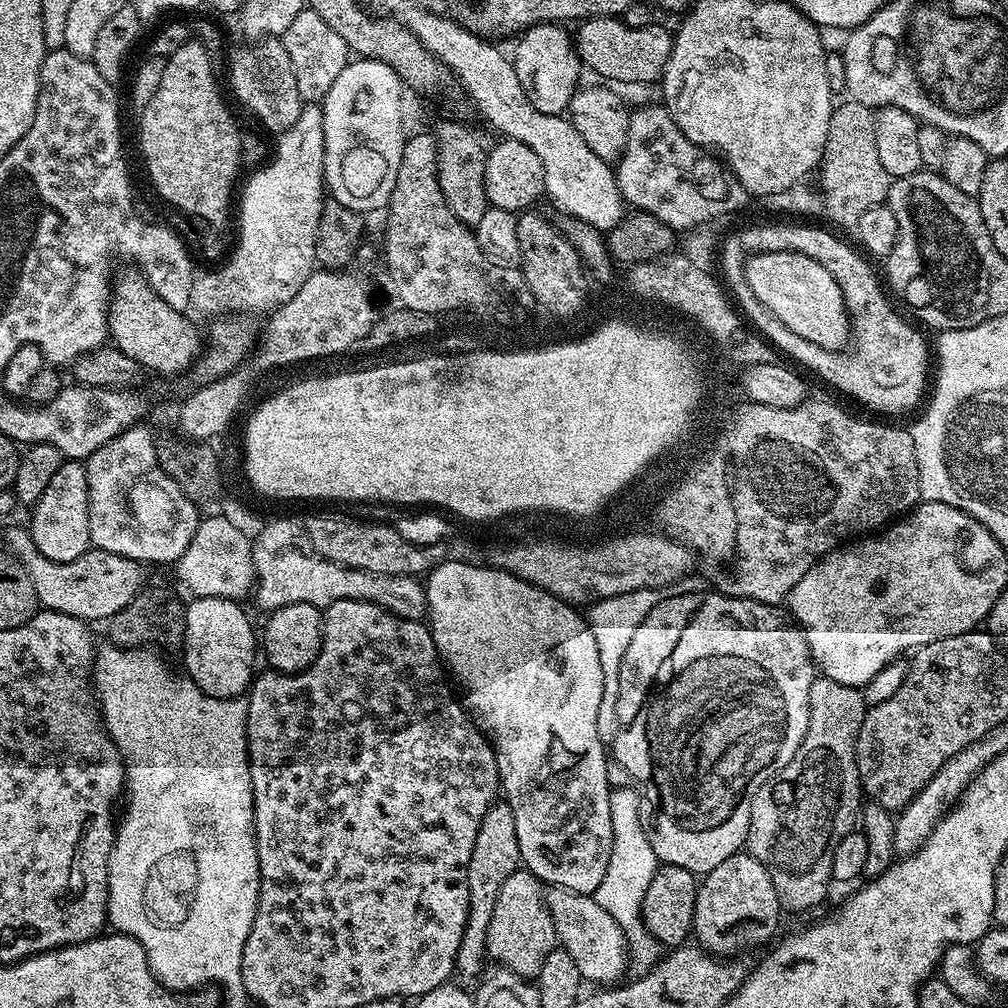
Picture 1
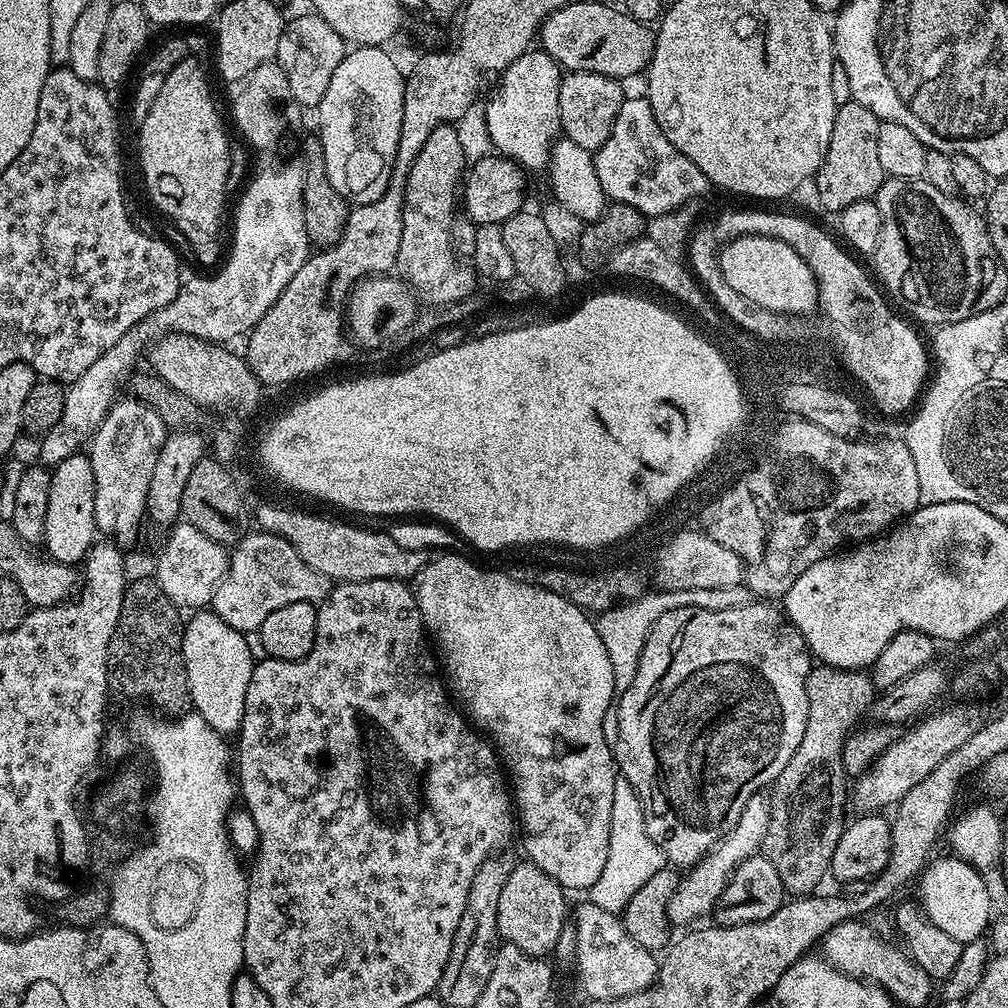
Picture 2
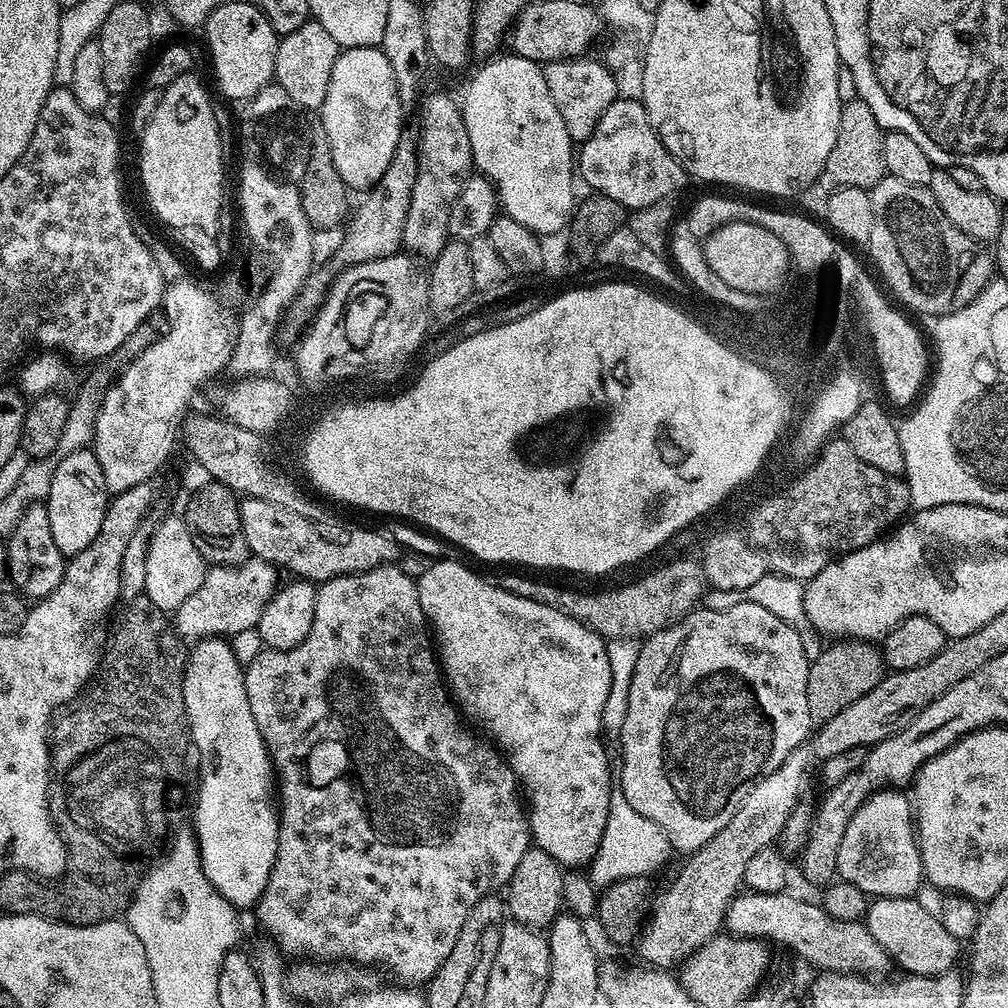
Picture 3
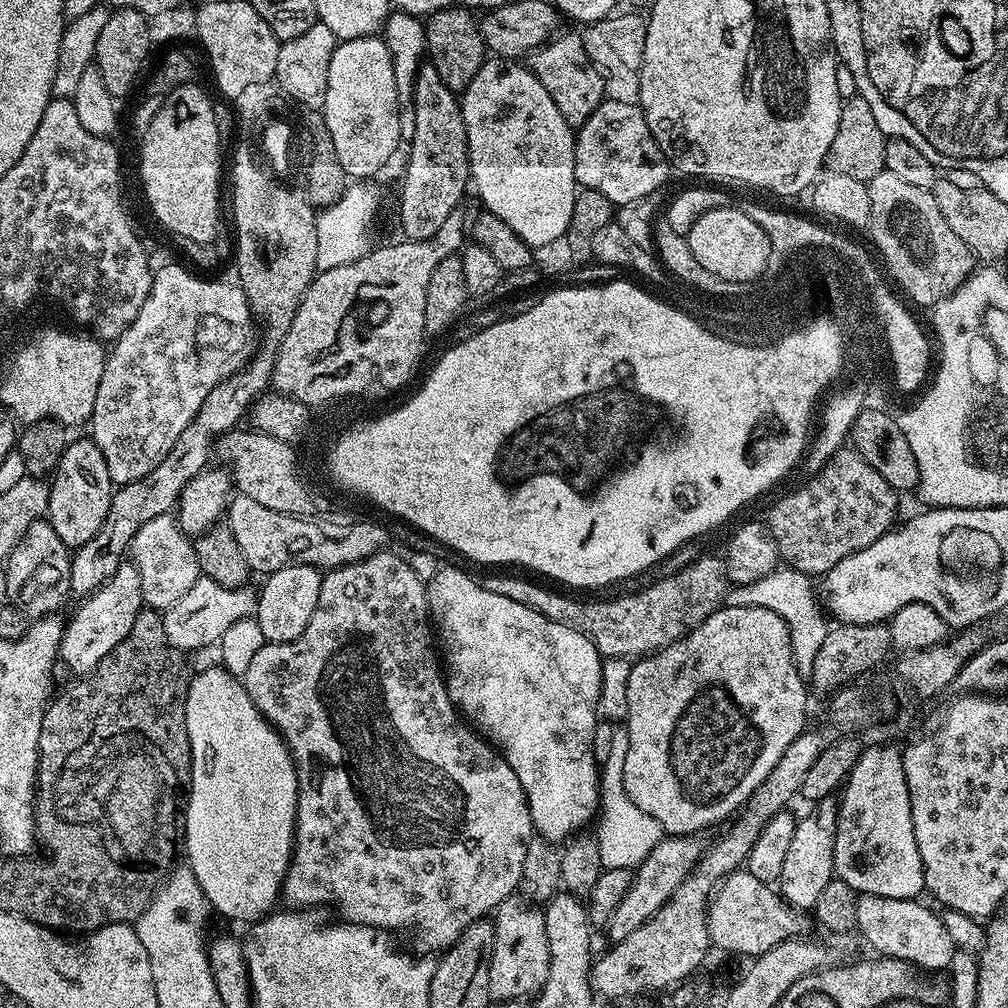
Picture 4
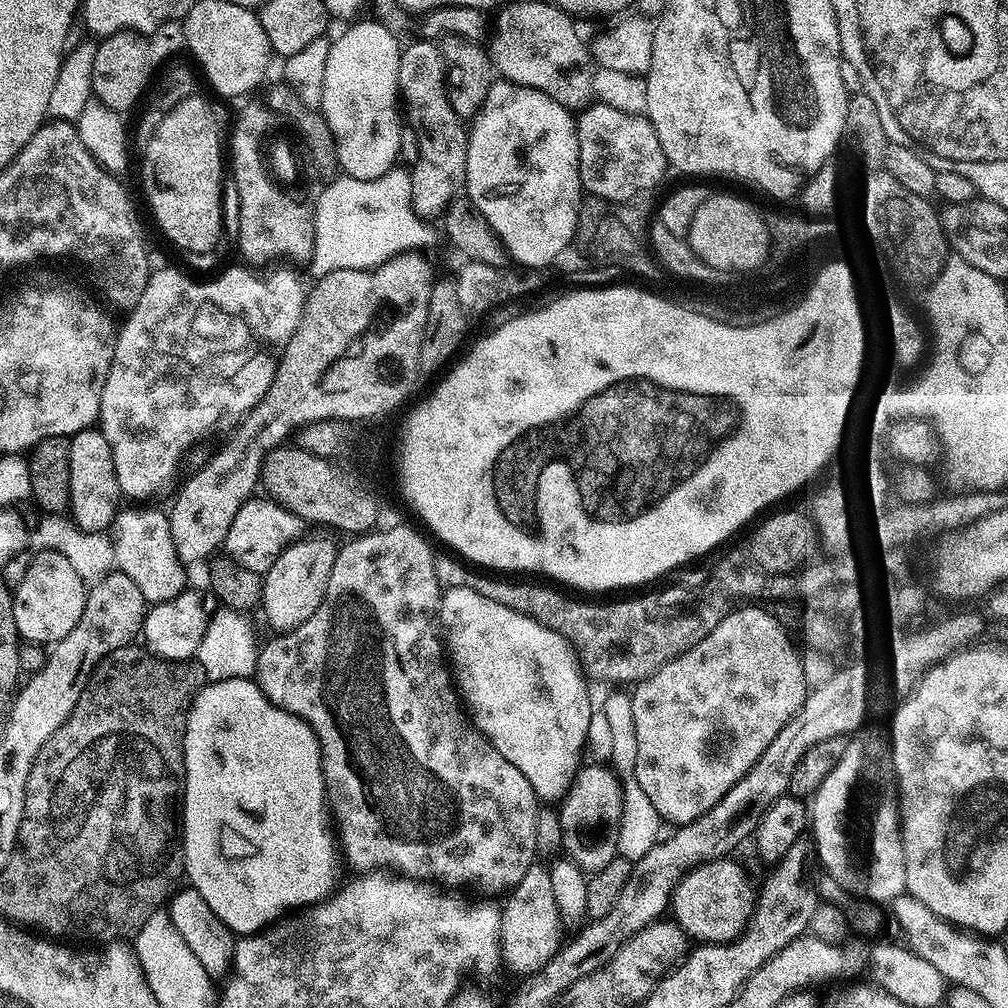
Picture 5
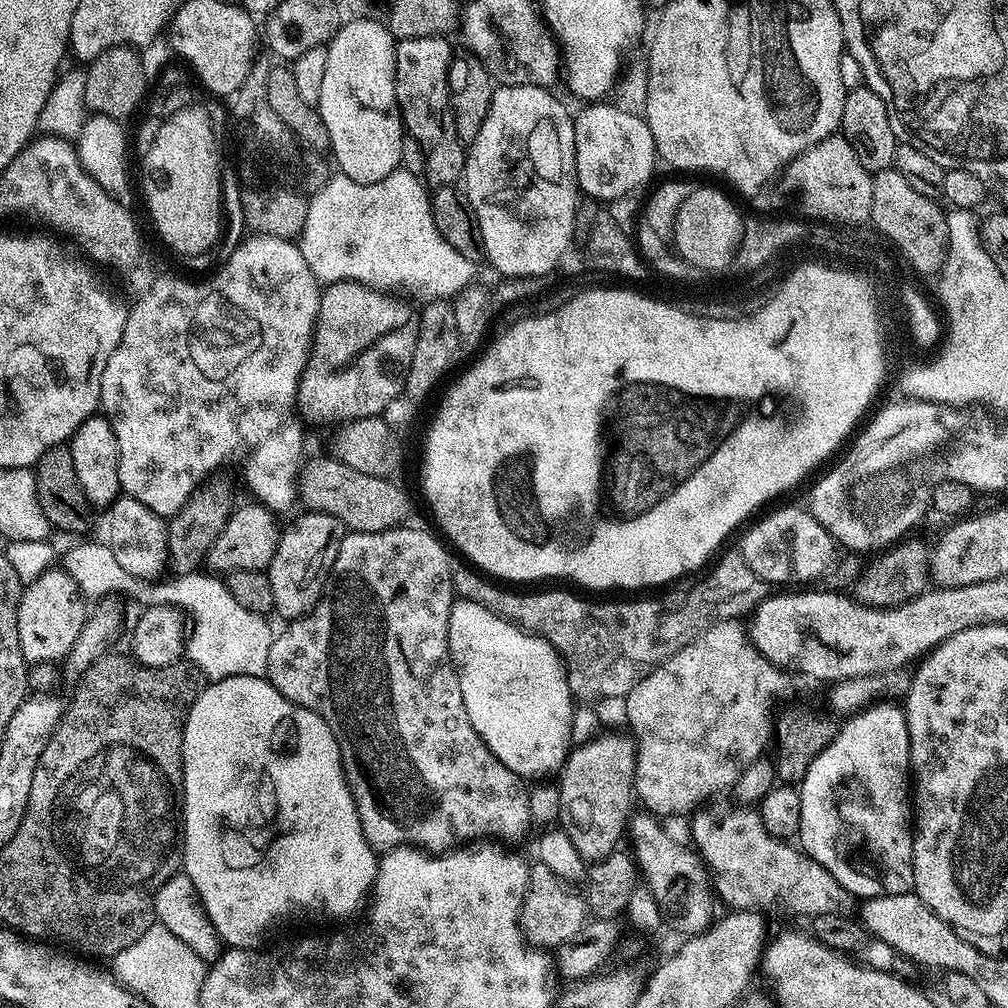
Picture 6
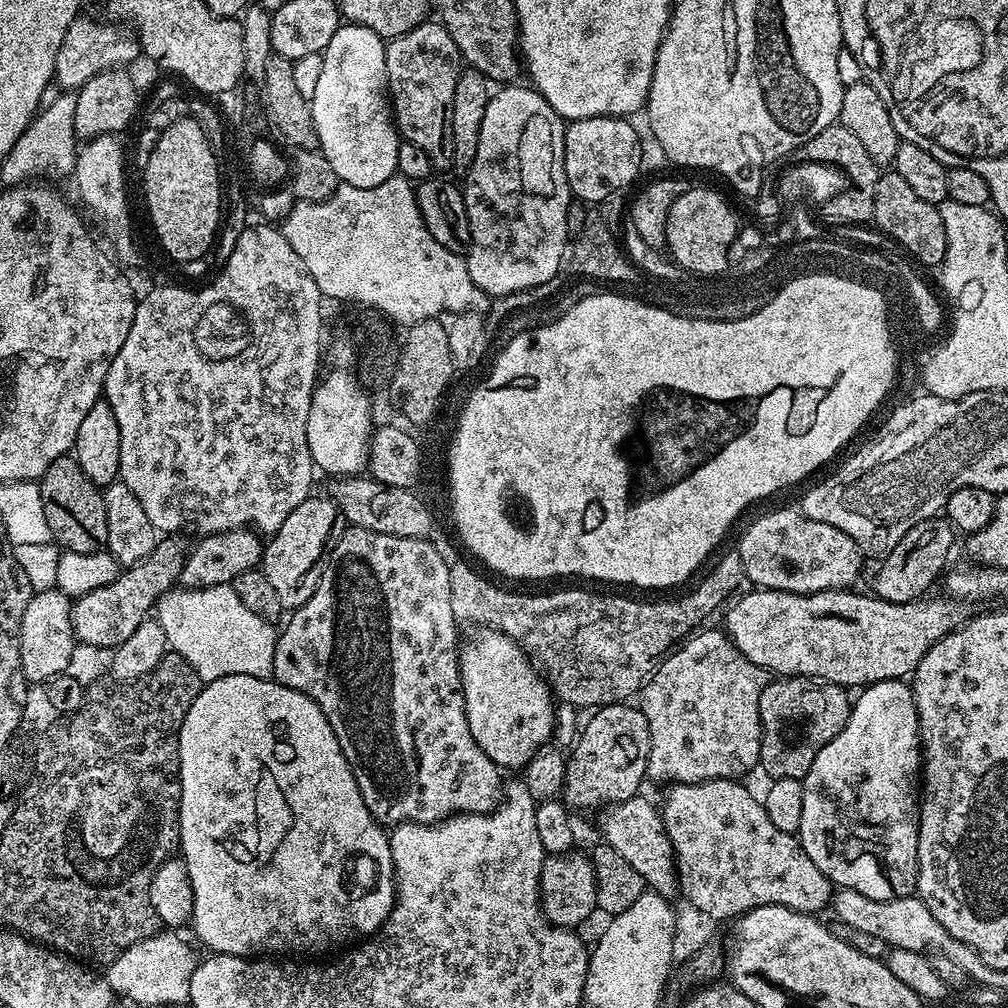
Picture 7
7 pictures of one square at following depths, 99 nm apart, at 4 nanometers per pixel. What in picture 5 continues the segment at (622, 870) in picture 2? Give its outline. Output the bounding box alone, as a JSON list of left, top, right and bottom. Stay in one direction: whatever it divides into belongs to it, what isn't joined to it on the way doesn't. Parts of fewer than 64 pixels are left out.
[600,690,662,863]

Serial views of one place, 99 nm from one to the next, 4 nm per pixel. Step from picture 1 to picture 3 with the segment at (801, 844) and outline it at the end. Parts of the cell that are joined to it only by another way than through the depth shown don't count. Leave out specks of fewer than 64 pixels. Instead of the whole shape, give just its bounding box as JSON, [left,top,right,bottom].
[806,638,886,722]

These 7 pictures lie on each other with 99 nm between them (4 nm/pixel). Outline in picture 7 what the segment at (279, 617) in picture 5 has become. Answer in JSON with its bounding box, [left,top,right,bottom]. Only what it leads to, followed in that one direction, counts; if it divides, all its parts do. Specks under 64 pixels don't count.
[262,495,346,610]

